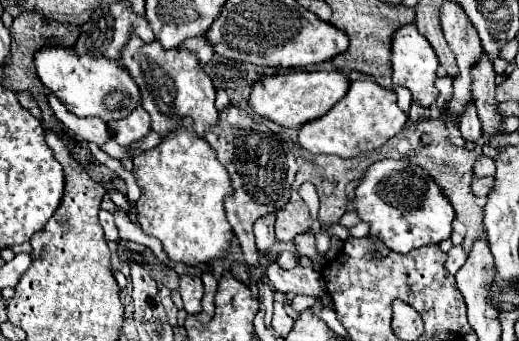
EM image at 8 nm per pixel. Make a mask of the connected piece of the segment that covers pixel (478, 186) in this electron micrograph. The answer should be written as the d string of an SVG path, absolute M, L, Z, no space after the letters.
M481 177L481 179L473 179L473 185L471 185L473 193L477 197L487 197L487 193L493 189L493 177Z

